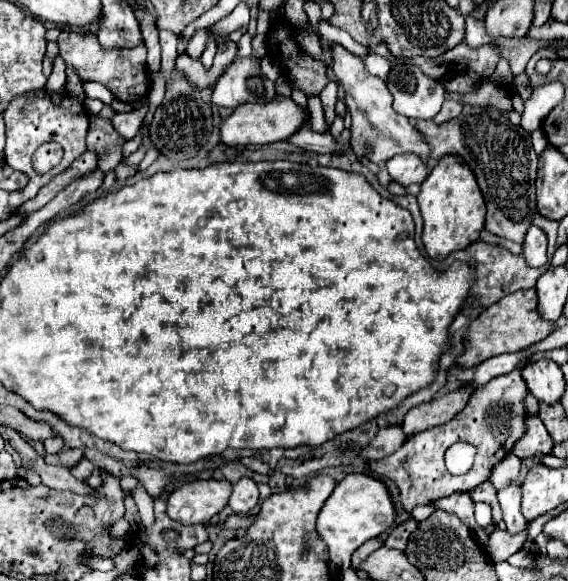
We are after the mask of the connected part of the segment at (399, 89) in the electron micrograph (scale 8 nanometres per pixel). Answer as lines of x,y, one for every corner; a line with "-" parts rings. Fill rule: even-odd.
415,64
393,66
385,82
393,94
393,108
407,118
433,118
447,92
439,80
429,78

